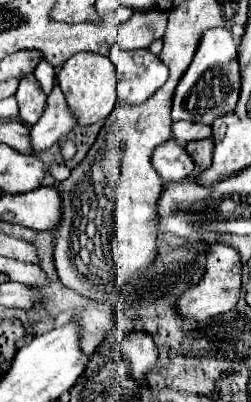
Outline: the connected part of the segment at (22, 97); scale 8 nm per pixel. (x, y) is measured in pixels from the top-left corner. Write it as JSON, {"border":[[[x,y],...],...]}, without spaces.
{"border":[[[33,72],[21,78],[21,84],[17,88],[17,102],[19,102],[19,114],[25,120],[27,126],[35,126],[37,120],[43,114],[47,96],[41,92],[39,82],[33,78]]]}

